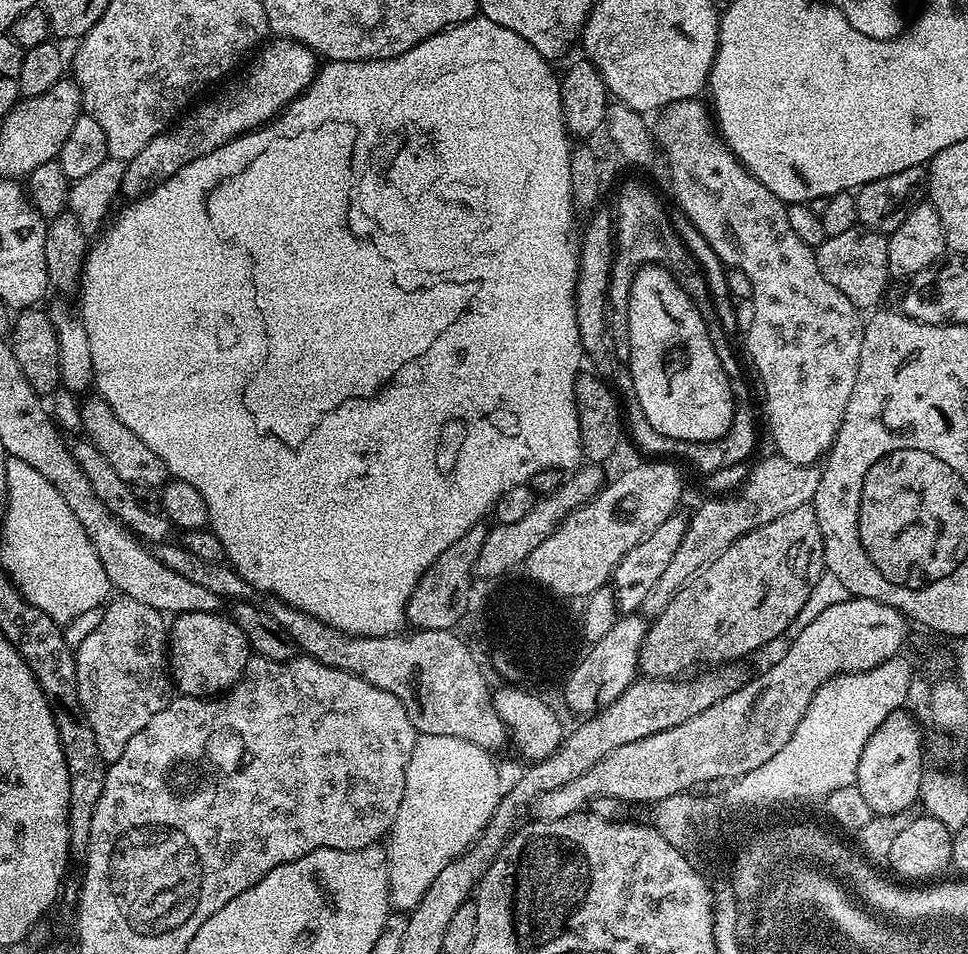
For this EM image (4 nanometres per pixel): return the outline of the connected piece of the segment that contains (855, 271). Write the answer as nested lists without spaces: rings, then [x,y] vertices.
[[[857,226],[842,234],[828,236],[820,248],[815,249],[818,270],[830,286],[842,290],[857,310],[872,310],[884,296],[884,287],[890,283],[888,275],[888,236],[873,228]]]

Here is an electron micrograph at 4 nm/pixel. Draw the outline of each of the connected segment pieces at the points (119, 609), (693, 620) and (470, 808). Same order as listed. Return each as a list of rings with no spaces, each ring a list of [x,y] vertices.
[[[120,596],[105,607],[102,622],[74,650],[76,657],[76,681],[80,705],[84,707],[90,730],[94,730],[94,742],[98,742],[98,754],[102,754],[105,765],[122,758],[126,742],[168,705],[170,699],[170,669],[168,666],[168,633],[165,613],[146,606],[146,602],[134,602],[134,598]]]
[[[812,504],[798,506],[782,514],[782,518],[774,518],[774,522],[766,526],[750,530],[734,541],[718,559],[697,572],[684,587],[679,588],[666,610],[651,621],[640,647],[639,671],[645,677],[657,680],[680,678],[697,666],[736,662],[739,656],[748,656],[766,647],[787,630],[788,624],[790,628],[798,613],[807,608],[810,594],[815,592],[822,580],[820,575],[823,577],[825,572],[822,530]]]
[[[424,736],[417,739],[414,750],[410,754],[410,762],[406,766],[406,790],[402,794],[402,806],[398,806],[398,814],[394,818],[392,827],[386,833],[386,841],[388,840],[388,844],[386,843],[388,853],[388,898],[391,907],[397,913],[413,912],[418,906],[418,902],[422,902],[422,894],[426,894],[430,882],[434,882],[434,878],[438,878],[438,874],[442,874],[442,870],[446,870],[446,866],[450,866],[452,860],[457,860],[476,841],[481,830],[490,822],[502,795],[500,772],[496,769],[496,764],[492,761],[492,758],[494,756],[491,751],[479,748],[473,742],[464,741],[462,738]]]

